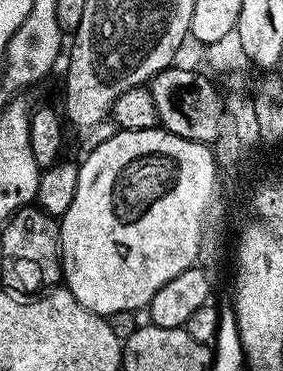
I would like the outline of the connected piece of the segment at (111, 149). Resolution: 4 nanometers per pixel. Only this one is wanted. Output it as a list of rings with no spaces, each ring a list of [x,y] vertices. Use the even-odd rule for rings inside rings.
[[[157,128],[155,130],[121,130],[109,136],[105,142],[100,142],[88,154],[85,162],[79,163],[80,175],[78,176],[78,188],[74,192],[74,201],[70,208],[66,208],[64,217],[59,219],[60,224],[60,253],[62,255],[62,278],[66,281],[66,289],[90,312],[101,316],[113,316],[112,314],[124,314],[127,310],[143,311],[149,300],[162,288],[162,284],[170,284],[174,276],[178,276],[183,270],[188,270],[196,262],[199,248],[199,236],[202,232],[201,210],[206,204],[214,201],[213,195],[208,195],[208,189],[212,182],[208,179],[208,173],[214,170],[213,151],[205,143],[192,142],[174,135],[170,131]]]

